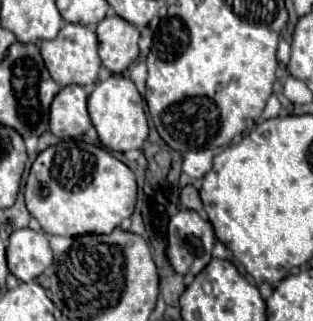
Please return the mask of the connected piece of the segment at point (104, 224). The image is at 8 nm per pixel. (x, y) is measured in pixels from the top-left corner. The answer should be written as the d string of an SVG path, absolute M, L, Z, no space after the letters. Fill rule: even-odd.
M63 140L43 150L25 184L27 210L47 234L109 234L135 210L135 174L111 152L83 140Z

